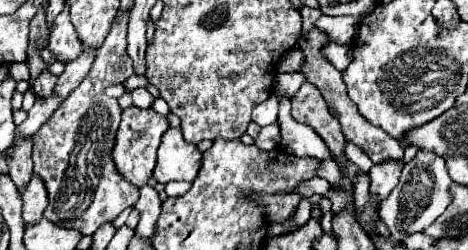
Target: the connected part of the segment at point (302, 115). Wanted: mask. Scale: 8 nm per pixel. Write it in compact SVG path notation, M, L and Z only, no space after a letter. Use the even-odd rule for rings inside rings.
M303 83L301 89L295 93L295 97L291 97L291 105L293 105L291 109L293 119L313 127L315 133L321 135L331 153L337 157L339 169L343 171L345 137L341 133L339 121L331 115L323 95L319 95L319 89L313 83Z

